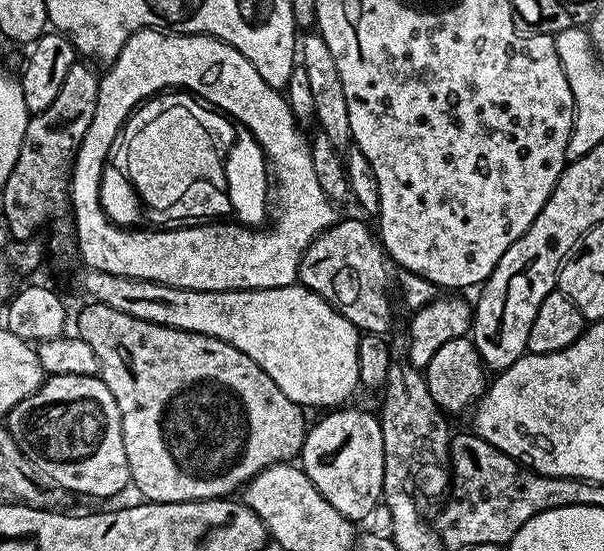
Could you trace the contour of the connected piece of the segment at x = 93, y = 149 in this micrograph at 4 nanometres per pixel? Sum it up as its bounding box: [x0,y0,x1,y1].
[69,29,339,291]

